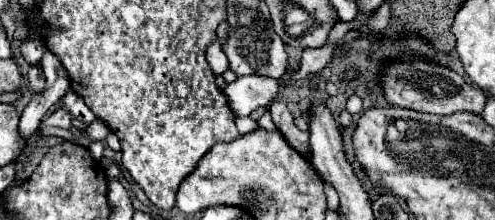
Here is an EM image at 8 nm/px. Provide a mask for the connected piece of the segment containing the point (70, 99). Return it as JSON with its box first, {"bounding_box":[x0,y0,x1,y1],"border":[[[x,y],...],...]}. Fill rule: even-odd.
{"bounding_box":[61,90,96,125],"border":[[[69,90],[61,102],[65,104],[65,108],[69,110],[71,116],[75,116],[77,120],[81,120],[81,122],[85,122],[85,124],[89,125],[96,119],[93,112],[87,108],[87,104],[83,102],[83,98],[77,96],[73,90]]]}

